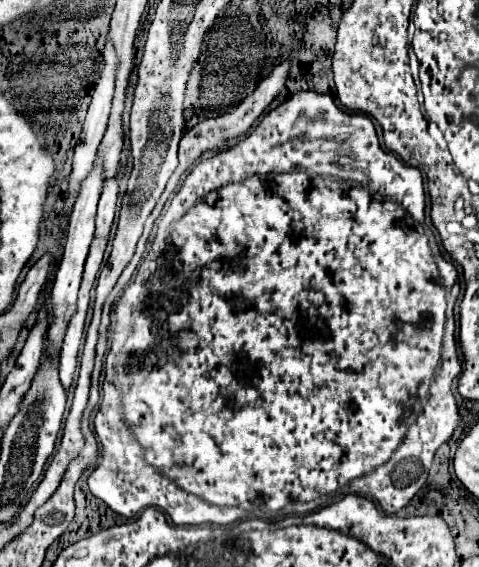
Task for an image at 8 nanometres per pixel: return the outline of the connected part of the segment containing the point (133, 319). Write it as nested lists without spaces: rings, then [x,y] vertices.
[[[311,90],[297,92],[291,98],[287,98],[283,104],[279,104],[275,110],[271,110],[259,122],[259,126],[251,130],[251,134],[245,140],[214,155],[209,155],[209,152],[202,154],[194,166],[180,179],[160,217],[154,222],[142,262],[126,286],[121,300],[113,308],[115,322],[112,327],[110,348],[105,359],[103,398],[93,420],[95,434],[103,446],[103,452],[101,452],[99,464],[87,478],[91,494],[103,500],[113,512],[124,516],[127,522],[136,520],[149,506],[155,506],[165,514],[169,524],[213,528],[213,536],[217,534],[217,530],[221,532],[227,530],[229,524],[234,523],[235,526],[242,524],[244,519],[245,522],[254,517],[276,521],[281,516],[281,510],[295,500],[299,500],[296,501],[297,515],[311,513],[319,509],[315,498],[323,494],[331,494],[335,490],[337,494],[343,494],[343,496],[347,494],[371,496],[379,502],[379,506],[387,514],[395,514],[403,506],[407,506],[409,500],[427,482],[427,474],[429,474],[435,450],[451,438],[457,424],[461,422],[459,406],[451,392],[453,380],[461,374],[461,360],[455,344],[453,312],[460,289],[457,280],[458,272],[453,262],[447,262],[443,258],[439,246],[429,246],[426,230],[421,226],[424,220],[425,193],[421,172],[417,168],[405,166],[397,156],[383,152],[379,146],[373,122],[361,114],[347,114],[339,110],[333,98],[327,94],[317,94]]]

